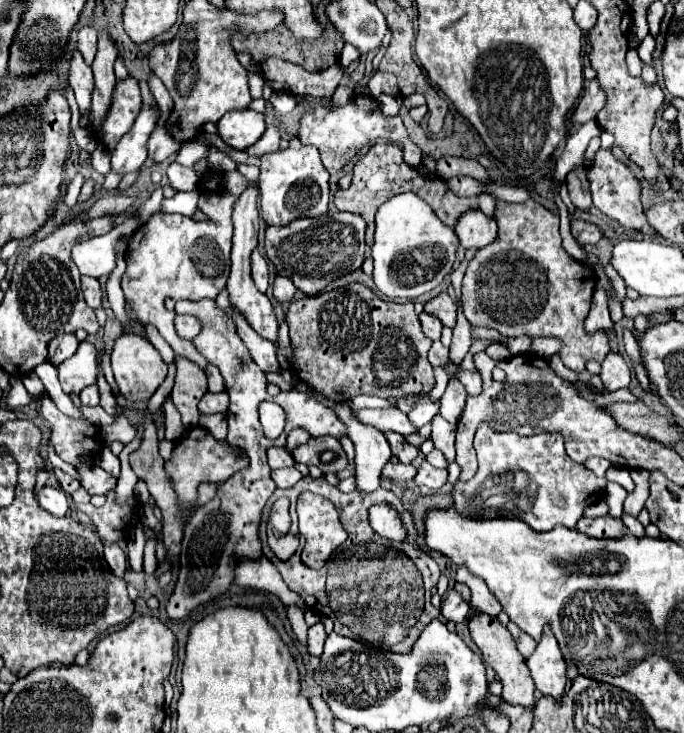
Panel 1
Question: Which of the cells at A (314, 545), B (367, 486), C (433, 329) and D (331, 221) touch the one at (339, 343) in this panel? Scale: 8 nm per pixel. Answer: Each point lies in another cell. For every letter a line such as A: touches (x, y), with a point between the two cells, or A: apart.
A: apart
B: touches (320, 392)
C: touches (423, 331)
D: touches (315, 294)

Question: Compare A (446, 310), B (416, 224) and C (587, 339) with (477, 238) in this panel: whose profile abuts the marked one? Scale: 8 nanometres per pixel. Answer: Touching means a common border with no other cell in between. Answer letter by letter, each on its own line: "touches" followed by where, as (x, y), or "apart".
A: apart
B: touches (457, 236)
C: touches (497, 234)

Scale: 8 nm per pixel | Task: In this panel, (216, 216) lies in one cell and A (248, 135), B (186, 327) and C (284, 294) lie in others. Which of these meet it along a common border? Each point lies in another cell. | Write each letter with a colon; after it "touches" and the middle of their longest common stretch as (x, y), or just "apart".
A: apart
B: touches (180, 336)
C: apart

